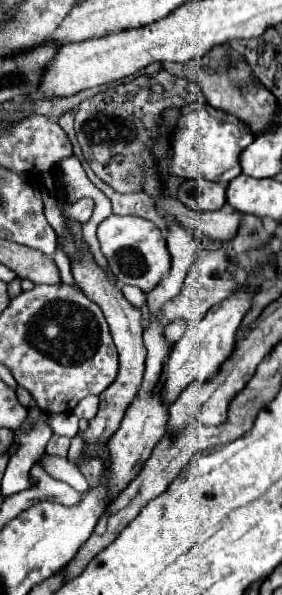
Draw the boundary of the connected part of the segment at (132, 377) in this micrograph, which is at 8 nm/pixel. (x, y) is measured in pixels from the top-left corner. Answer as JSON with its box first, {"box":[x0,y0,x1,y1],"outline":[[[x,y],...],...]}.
{"box":[73,263,145,467],"outline":[[[75,263],[73,267],[73,277],[75,277],[75,283],[83,289],[83,293],[99,303],[101,311],[105,313],[105,319],[109,323],[109,329],[111,329],[111,335],[113,335],[113,341],[115,341],[115,347],[119,351],[119,375],[115,379],[115,383],[111,387],[107,387],[107,391],[103,391],[99,395],[99,411],[97,415],[89,421],[89,427],[87,431],[79,433],[81,439],[83,439],[83,447],[81,447],[81,453],[79,457],[75,459],[75,465],[79,467],[83,461],[91,459],[91,455],[87,453],[87,445],[93,445],[93,443],[107,443],[109,437],[119,429],[121,425],[121,419],[127,411],[127,407],[131,405],[131,401],[135,399],[139,387],[141,387],[141,381],[143,381],[143,373],[145,373],[145,345],[143,345],[143,331],[141,331],[141,311],[135,309],[131,303],[127,303],[127,299],[123,299],[123,293],[121,289],[117,289],[105,275],[105,271],[97,265],[97,263]]]}

